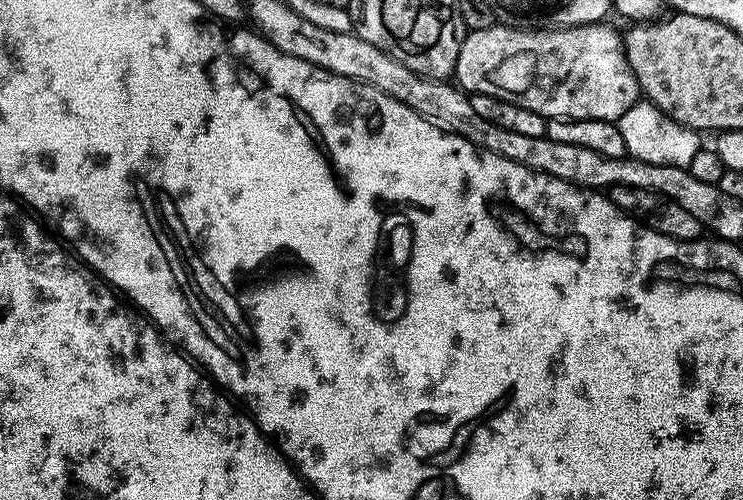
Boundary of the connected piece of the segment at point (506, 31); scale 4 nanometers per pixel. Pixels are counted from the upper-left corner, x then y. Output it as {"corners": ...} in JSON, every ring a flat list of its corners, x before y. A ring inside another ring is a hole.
{"corners":[[608,22,599,24,583,24,581,28,566,28,563,30,555,30,556,32,544,32,548,30,529,30,526,28,510,28,507,26,493,26,486,30,478,30,477,32,469,31,464,37,464,41,460,44,458,56,456,58,456,68,454,71,454,80,457,85,465,93,468,94,486,94,494,98,502,98,506,102,514,102,518,106,522,106,526,110,534,110,534,114,545,118,559,118,561,120,611,120,619,121,622,114,626,114,626,110,630,110,630,106,638,103,638,87,635,74,628,65,627,58,624,56,624,45,622,43,621,33,616,33,614,29,608,25]]}

